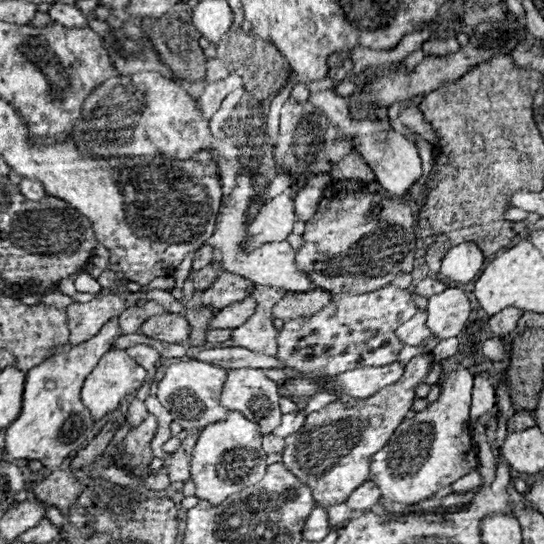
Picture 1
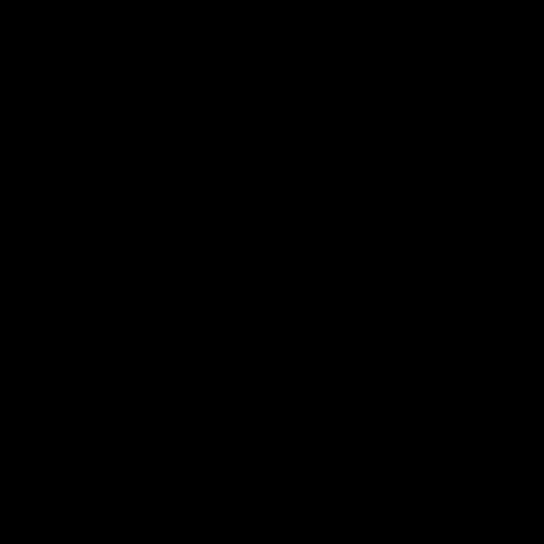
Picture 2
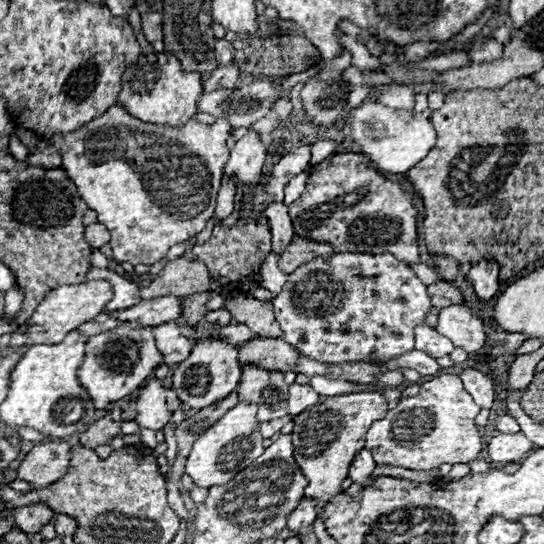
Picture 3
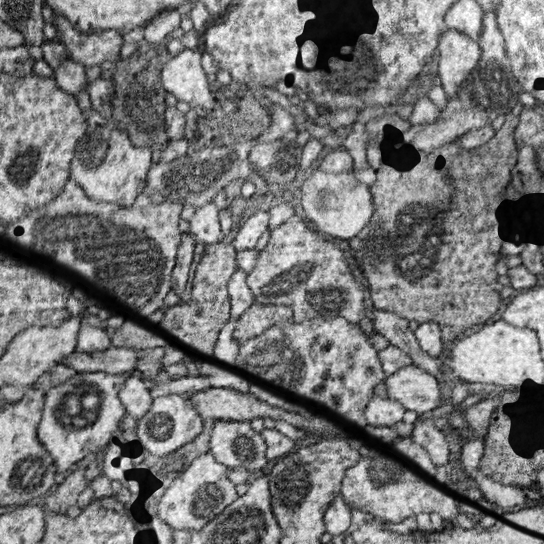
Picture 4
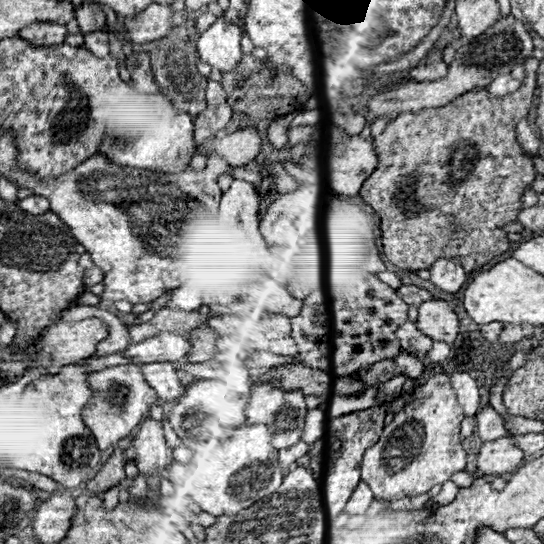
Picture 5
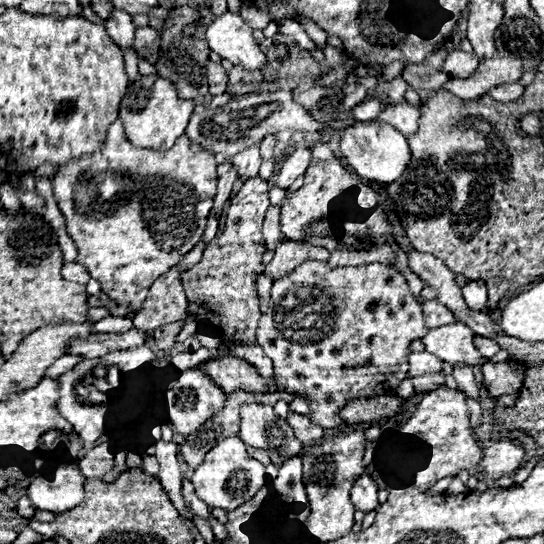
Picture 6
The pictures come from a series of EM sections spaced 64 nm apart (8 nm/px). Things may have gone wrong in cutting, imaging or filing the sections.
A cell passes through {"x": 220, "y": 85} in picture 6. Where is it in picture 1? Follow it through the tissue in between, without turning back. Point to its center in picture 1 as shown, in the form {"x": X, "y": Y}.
{"x": 217, "y": 70}

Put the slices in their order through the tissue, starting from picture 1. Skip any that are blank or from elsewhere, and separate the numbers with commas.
1, 5, 3, 4, 6

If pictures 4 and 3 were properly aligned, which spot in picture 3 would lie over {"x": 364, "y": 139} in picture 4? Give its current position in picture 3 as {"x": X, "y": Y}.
{"x": 426, "y": 74}

